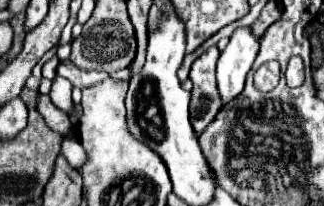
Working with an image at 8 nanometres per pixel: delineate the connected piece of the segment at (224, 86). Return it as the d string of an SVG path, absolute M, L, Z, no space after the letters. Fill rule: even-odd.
M238 27L228 47L222 51L218 59L218 91L222 97L222 105L236 99L244 89L246 73L250 71L256 55L258 55L260 39L252 33L252 27Z

